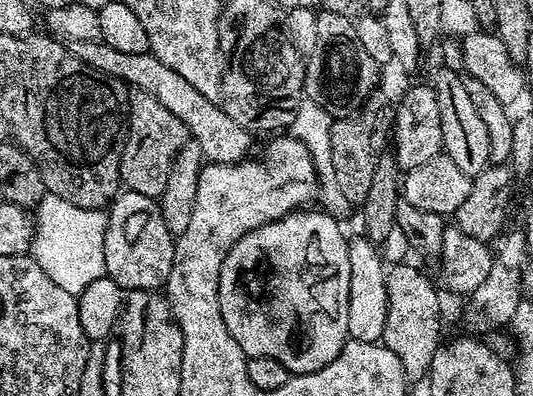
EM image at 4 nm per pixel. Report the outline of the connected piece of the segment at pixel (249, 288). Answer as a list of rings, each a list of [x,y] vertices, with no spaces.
[[[298,210],[290,212],[289,215],[273,220],[270,224],[259,226],[248,232],[235,246],[230,248],[225,255],[223,270],[219,274],[219,310],[223,314],[223,322],[227,322],[227,330],[239,342],[241,349],[245,351],[246,357],[266,356],[275,358],[287,366],[291,374],[303,372],[318,372],[323,366],[327,366],[343,350],[345,341],[349,339],[347,330],[347,294],[351,290],[351,258],[349,257],[349,240],[341,233],[341,228],[336,224],[334,217],[328,211],[309,212],[313,210]]]

